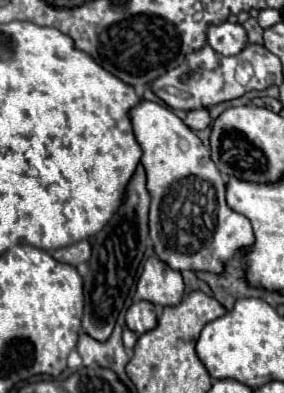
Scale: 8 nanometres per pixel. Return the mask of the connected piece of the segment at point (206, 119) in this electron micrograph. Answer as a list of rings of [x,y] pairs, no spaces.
[[[197,109],[197,111],[189,111],[187,113],[187,119],[185,119],[185,125],[191,127],[193,131],[203,131],[211,125],[211,117],[209,117],[209,111],[207,109]]]

